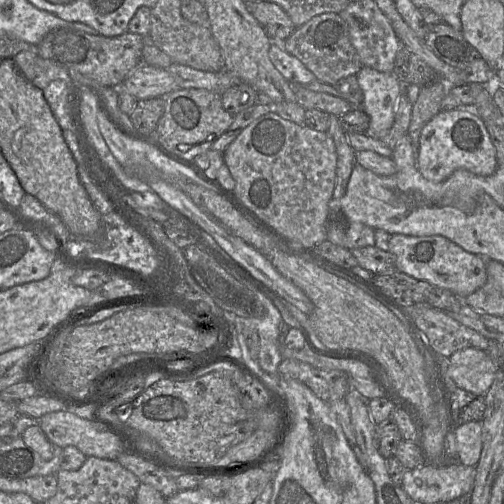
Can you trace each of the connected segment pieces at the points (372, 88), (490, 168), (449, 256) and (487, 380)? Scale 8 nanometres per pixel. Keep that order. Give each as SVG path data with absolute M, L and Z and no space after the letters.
M367 66L361 67L357 79L363 93L361 109L370 120L366 134L381 140L394 123L403 84L394 71L380 72Z
M458 109L441 110L425 124L420 133L416 164L421 175L434 183L446 180L458 169L487 177L498 168L496 150L483 119Z
M391 235L388 252L395 257L396 270L432 286L450 290L464 299L481 288L487 282L485 259L479 255L466 252L447 238L434 236Z
M467 347L449 357L449 376L457 388L484 396L495 380L494 364L485 350Z

